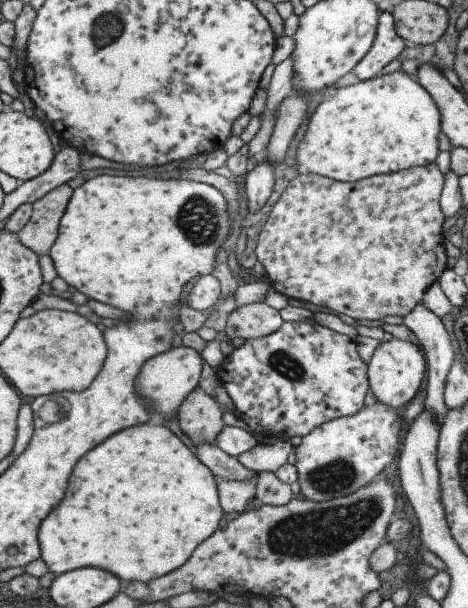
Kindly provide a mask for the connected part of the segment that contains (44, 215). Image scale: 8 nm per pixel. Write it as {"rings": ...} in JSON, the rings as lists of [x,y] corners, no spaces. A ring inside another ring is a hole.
{"rings":[[[67,184],[59,185],[52,191],[46,192],[46,195],[38,201],[34,201],[28,222],[16,232],[18,241],[37,256],[47,254],[52,247],[59,219],[72,190]]]}

